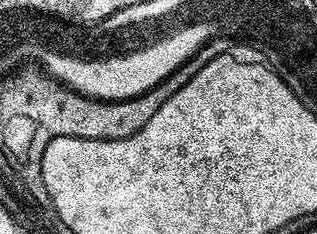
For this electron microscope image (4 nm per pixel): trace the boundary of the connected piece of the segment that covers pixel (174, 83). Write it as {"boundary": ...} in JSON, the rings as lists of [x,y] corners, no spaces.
{"boundary":[[[214,37],[207,42],[194,57],[189,57],[171,75],[167,75],[155,87],[143,91],[134,97],[124,97],[122,101],[102,101],[96,97],[86,97],[85,94],[62,85],[55,77],[45,80],[45,142],[51,143],[56,137],[96,137],[107,141],[118,141],[135,135],[135,131],[143,131],[143,127],[182,87],[187,87],[211,59],[219,59],[225,54],[225,37]]]}

